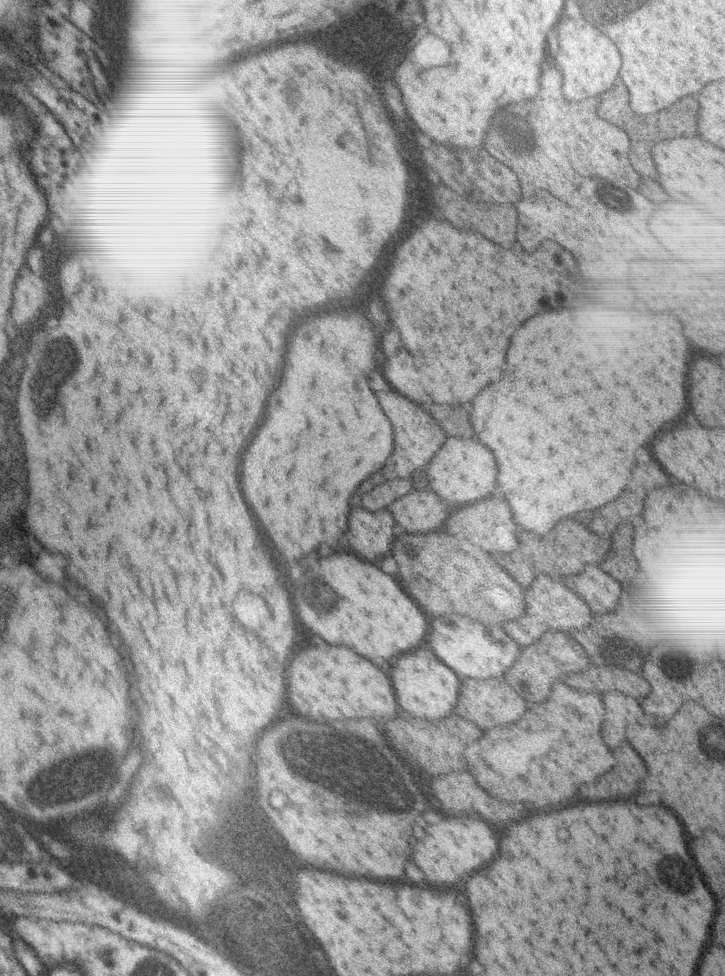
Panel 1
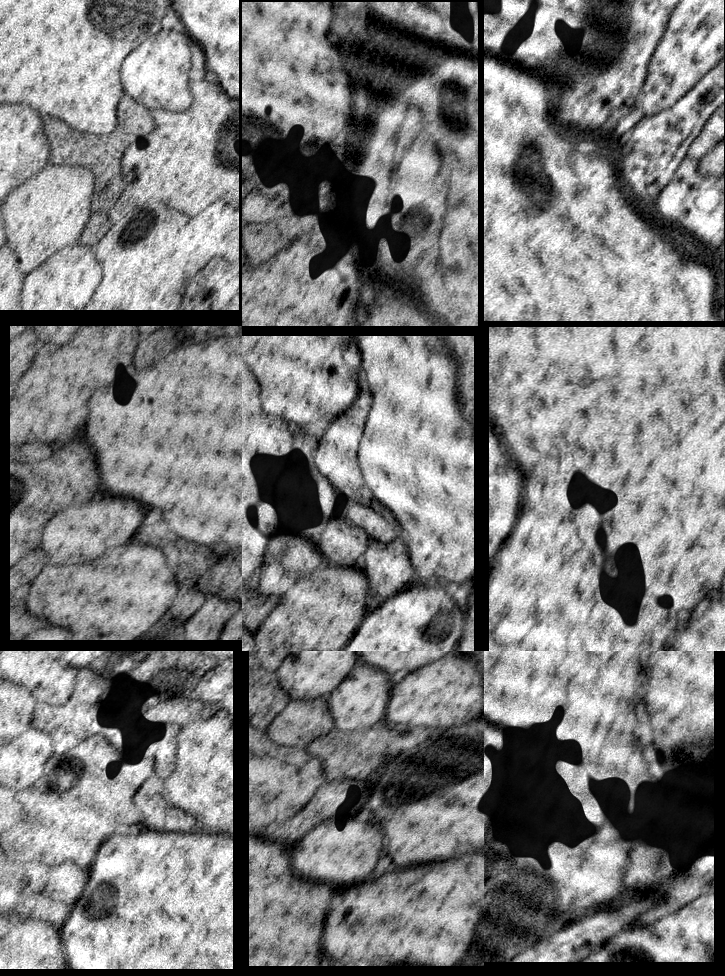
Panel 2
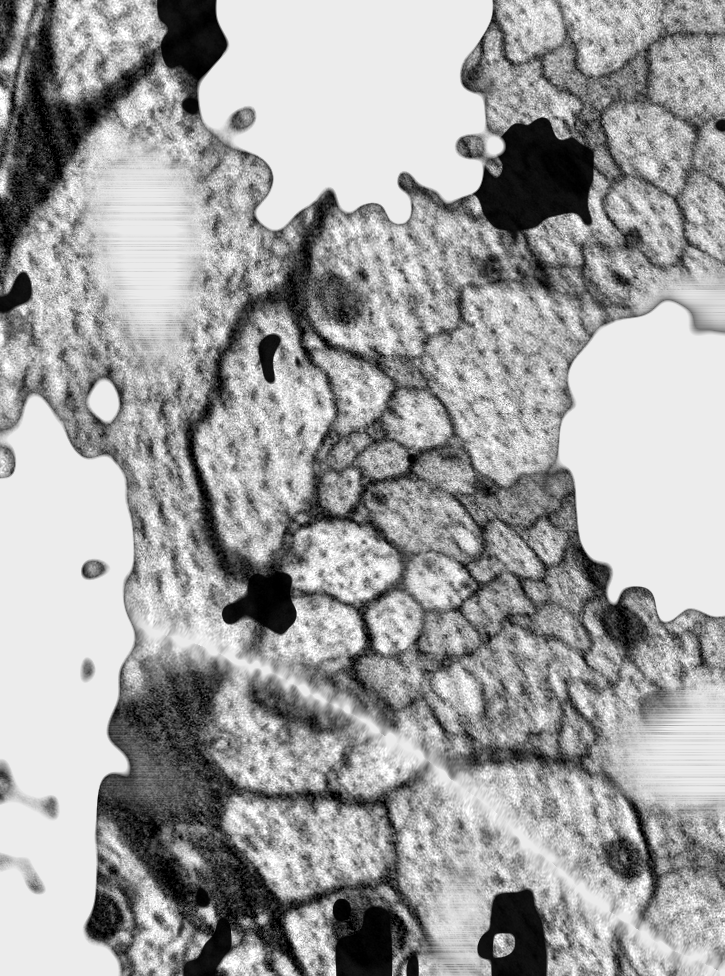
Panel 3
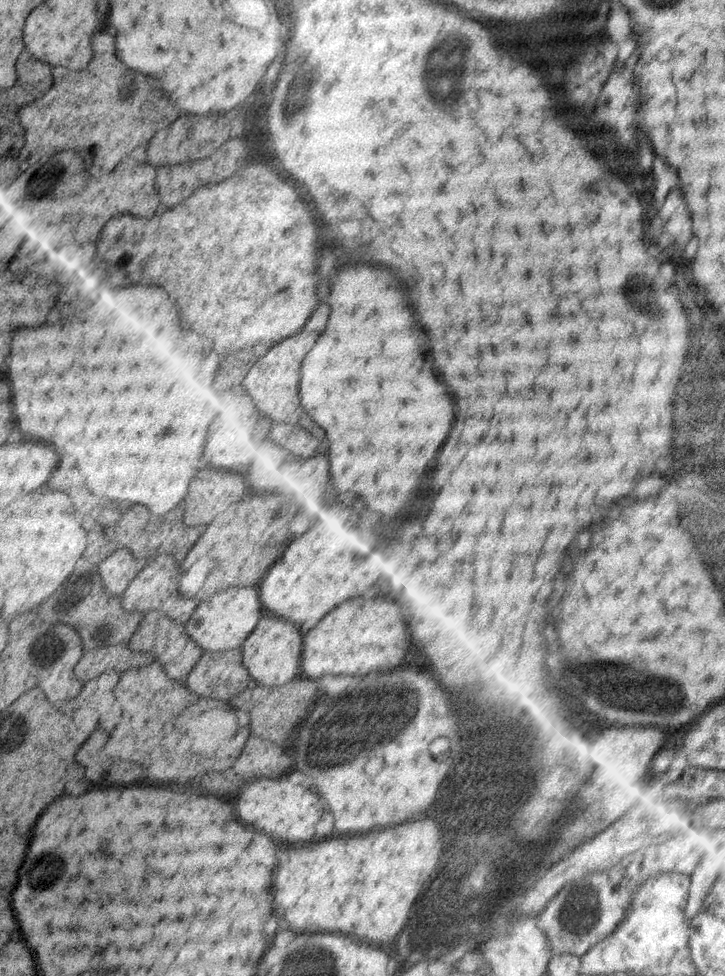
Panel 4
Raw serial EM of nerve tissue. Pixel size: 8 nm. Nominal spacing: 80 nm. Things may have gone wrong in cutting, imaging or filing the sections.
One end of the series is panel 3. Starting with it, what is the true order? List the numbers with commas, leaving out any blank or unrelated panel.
3, 4, 1, 2

